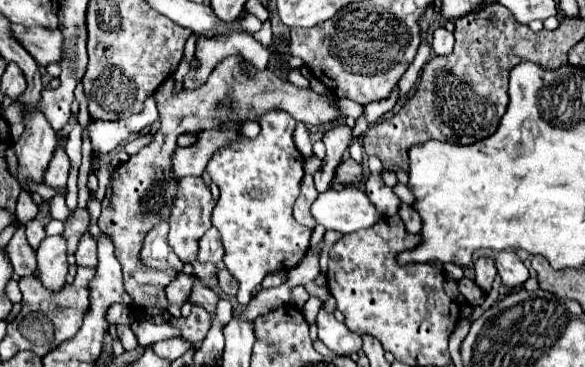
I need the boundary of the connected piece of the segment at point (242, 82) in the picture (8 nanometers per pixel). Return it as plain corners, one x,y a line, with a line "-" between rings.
237,55
223,59
209,75
207,83
203,83
199,89
181,89
173,97
173,87
175,81
167,79
155,93
161,115
161,127
147,147
143,147
137,155
129,157
129,161
125,161
113,171
103,199
103,211
97,219
99,229
115,245
115,257
123,267
125,291
133,297
133,307
137,309
143,309
153,303
167,309
165,287
177,275
175,271
147,271
147,267
139,263
139,247
143,245
145,235
157,223
169,221
171,217
171,207
177,193
177,177
171,169
171,157
177,149
177,137
181,133
217,129
225,123
241,125
245,121
257,121
263,113
271,109
283,109
289,115
293,115
293,119
303,121
305,125
329,123
339,117
339,111
329,103
331,97
317,95
313,89
297,89
293,83
279,79
275,73
267,69
259,73
253,67
247,67
247,63
243,63

